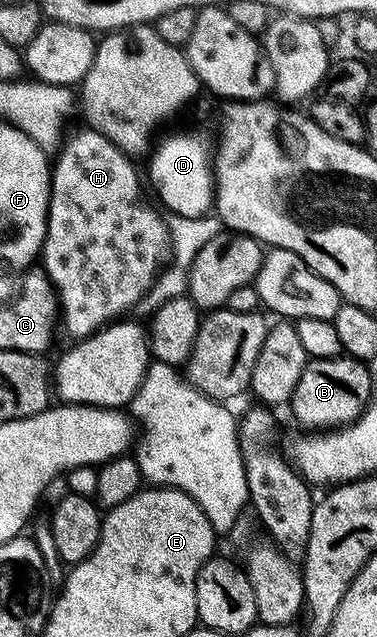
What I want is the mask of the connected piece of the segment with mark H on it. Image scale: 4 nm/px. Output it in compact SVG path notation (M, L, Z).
M85 128L78 130L74 135L67 137L61 143L57 151L58 159L55 157L50 171L50 207L48 208L48 220L46 221L46 239L42 245L40 255L41 269L45 270L47 279L56 295L56 306L60 311L60 322L66 329L66 334L70 340L81 340L87 338L90 334L95 334L103 326L115 321L125 312L129 306L138 306L144 297L154 285L164 263L168 258L168 251L171 249L170 232L167 219L162 219L152 207L146 202L138 202L138 170L134 167L135 159L129 154L125 154L108 136L104 136L99 130Z

